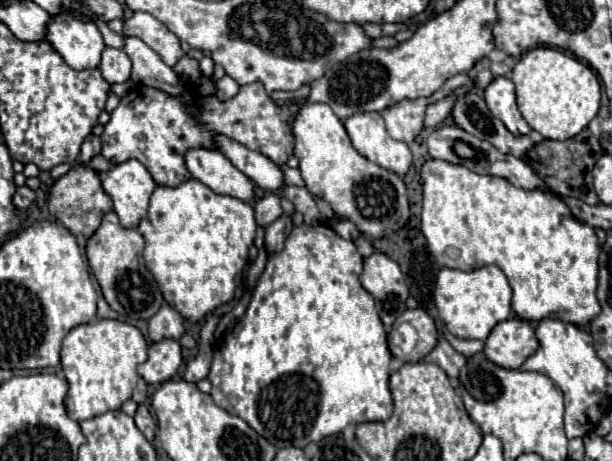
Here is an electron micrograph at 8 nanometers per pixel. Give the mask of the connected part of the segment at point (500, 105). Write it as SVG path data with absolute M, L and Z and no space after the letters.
M494 77L490 85L484 89L484 99L492 115L498 117L510 133L526 135L532 131L516 107L514 83L508 77Z

